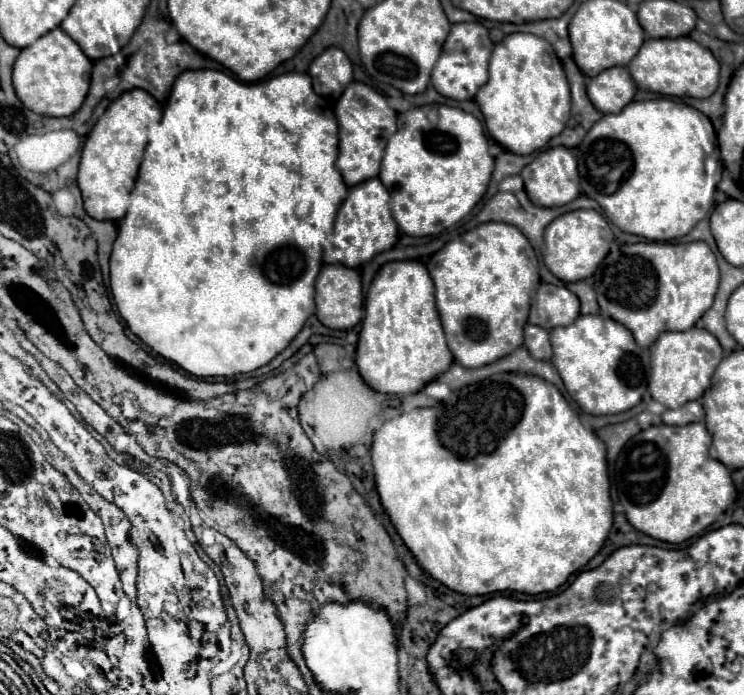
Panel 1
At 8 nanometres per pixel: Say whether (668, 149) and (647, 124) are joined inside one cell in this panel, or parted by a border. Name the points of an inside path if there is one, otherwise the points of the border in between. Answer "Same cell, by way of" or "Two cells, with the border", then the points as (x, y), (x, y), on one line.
Same cell, by way of (660, 137)

